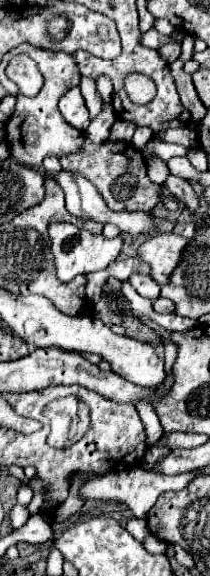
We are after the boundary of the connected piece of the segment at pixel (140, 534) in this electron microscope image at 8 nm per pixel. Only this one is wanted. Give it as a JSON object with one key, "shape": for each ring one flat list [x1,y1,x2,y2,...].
{"shape":[[131,519,129,525,127,525,127,531,129,531,139,543,143,543,143,541,151,535,151,531,149,531,145,519]]}

